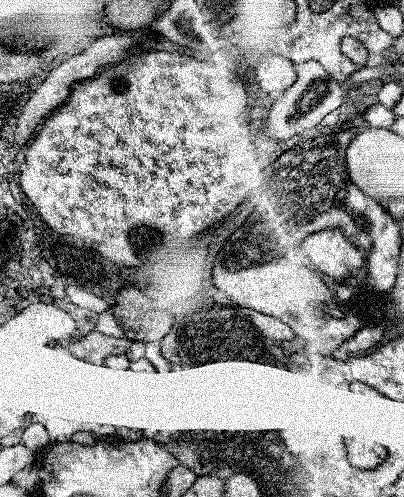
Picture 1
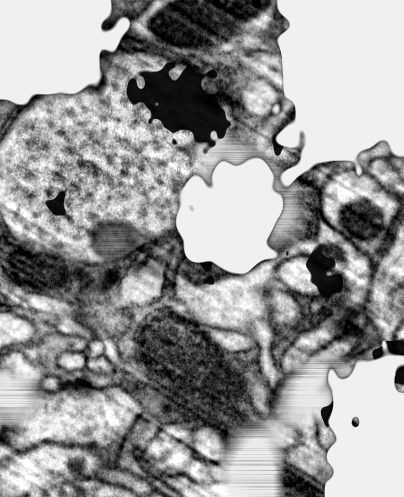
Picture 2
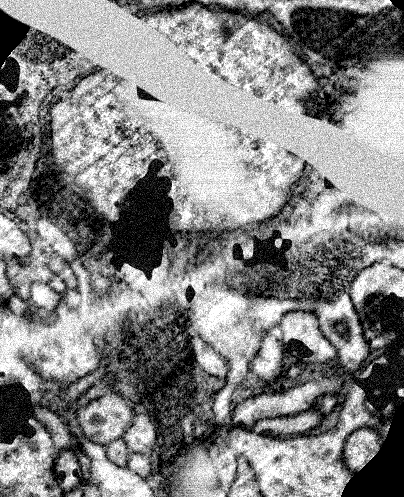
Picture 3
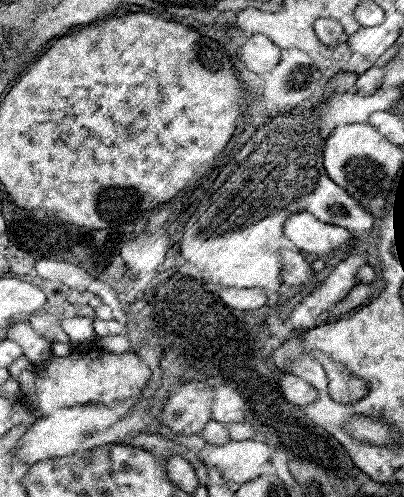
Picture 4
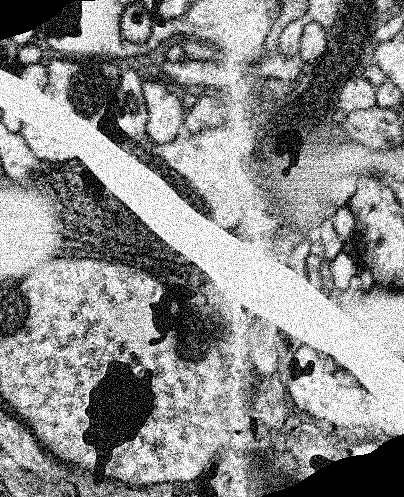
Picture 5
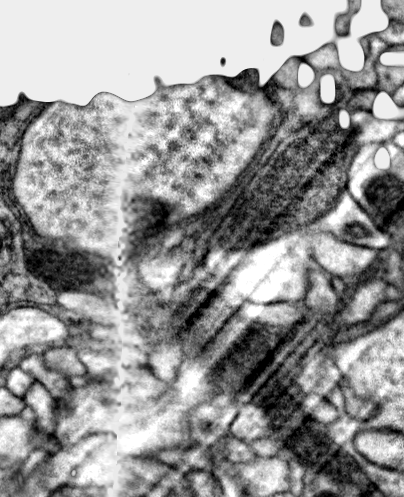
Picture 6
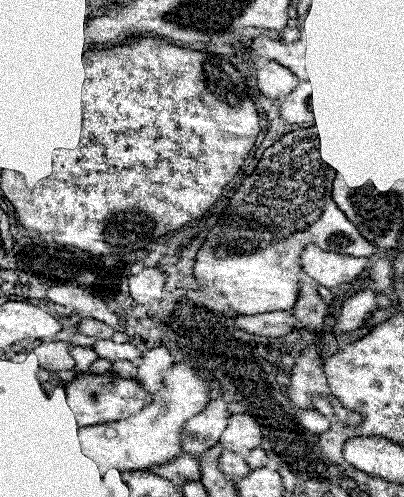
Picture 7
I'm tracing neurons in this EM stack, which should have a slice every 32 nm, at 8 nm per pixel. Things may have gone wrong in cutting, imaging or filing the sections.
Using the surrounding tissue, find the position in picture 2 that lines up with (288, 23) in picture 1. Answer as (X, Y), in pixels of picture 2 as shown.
(272, 48)

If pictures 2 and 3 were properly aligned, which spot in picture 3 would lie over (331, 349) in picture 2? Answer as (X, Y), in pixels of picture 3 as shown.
(285, 420)

